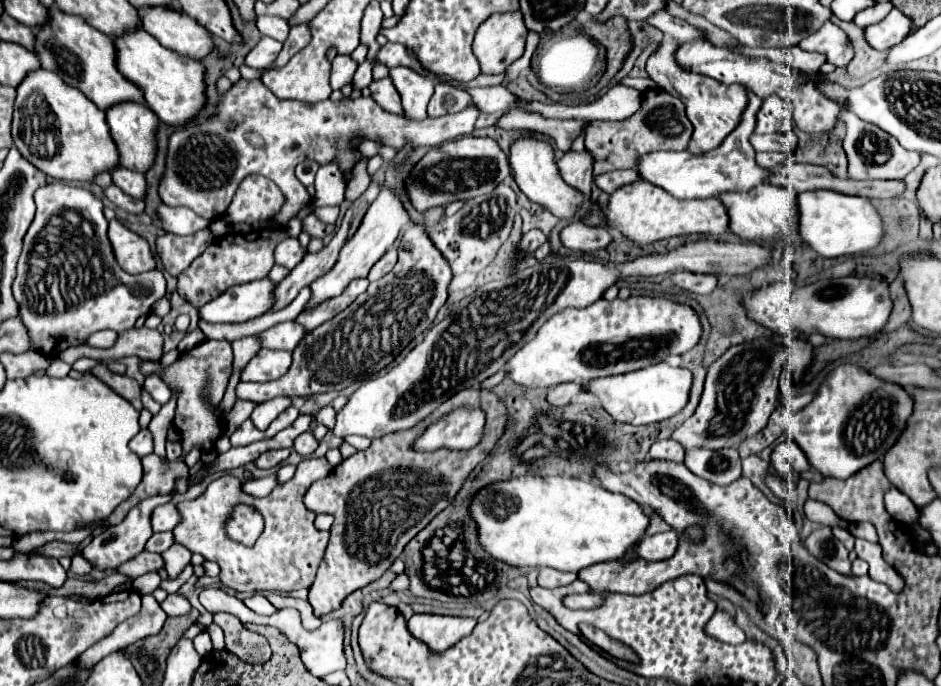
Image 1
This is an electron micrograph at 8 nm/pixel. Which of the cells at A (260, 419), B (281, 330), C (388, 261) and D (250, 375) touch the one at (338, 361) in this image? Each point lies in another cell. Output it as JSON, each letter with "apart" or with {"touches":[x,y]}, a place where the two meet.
{"A":{"touches":[276,397]},"B":{"touches":[299,341]},"C":{"touches":[384,275]},"D":{"touches":[272,379]}}

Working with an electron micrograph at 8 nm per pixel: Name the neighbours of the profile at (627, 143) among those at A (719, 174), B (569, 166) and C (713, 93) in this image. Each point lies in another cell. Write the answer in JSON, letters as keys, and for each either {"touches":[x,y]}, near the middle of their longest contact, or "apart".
{"A":{"touches":[658,151]},"B":{"touches":[592,161]},"C":{"touches":[684,111]}}

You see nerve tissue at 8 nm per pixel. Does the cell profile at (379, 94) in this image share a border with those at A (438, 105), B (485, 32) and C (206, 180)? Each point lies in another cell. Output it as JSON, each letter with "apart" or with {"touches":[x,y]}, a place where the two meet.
{"A":"apart","B":"apart","C":{"touches":[383,108]}}

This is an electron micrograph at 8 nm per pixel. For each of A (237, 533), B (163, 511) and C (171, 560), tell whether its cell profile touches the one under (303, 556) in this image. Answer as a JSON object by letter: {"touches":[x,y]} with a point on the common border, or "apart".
{"A":{"touches":[231,513]},"B":{"touches":[179,517]},"C":{"touches":[184,546]}}

